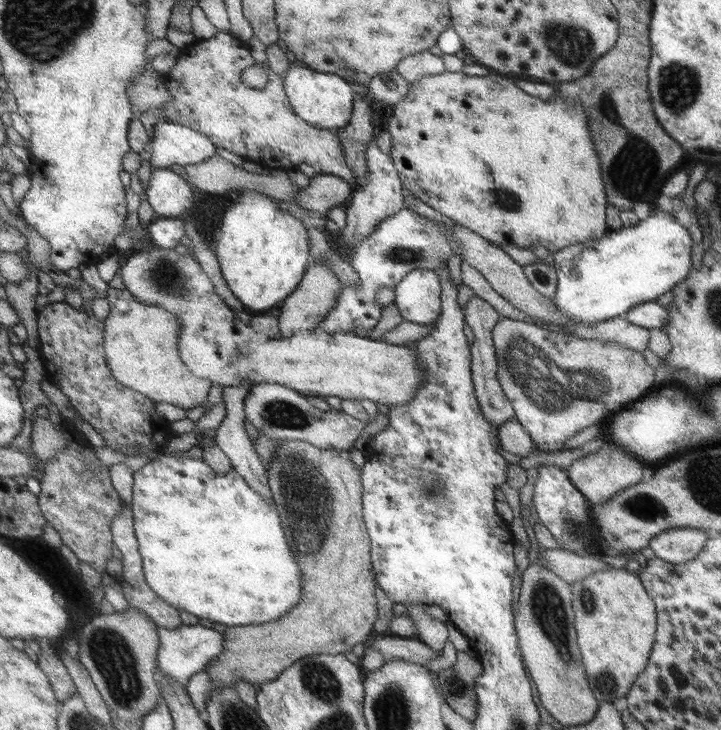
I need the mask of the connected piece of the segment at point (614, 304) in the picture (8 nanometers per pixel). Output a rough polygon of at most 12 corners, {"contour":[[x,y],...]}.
{"contour":[[664,210],[549,257],[566,320],[596,324],[691,274]]}

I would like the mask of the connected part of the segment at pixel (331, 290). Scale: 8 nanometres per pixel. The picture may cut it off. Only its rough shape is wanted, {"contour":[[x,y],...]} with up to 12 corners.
{"contour":[[312,262],[283,301],[280,333],[318,330],[338,305],[344,285],[322,262]]}

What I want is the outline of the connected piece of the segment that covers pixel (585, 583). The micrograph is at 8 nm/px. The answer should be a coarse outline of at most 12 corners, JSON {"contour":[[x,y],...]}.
{"contour":[[638,574],[572,585],[594,696],[625,697],[658,638]]}

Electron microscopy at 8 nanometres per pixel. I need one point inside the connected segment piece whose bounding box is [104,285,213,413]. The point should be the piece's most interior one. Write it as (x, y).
(142, 340)

